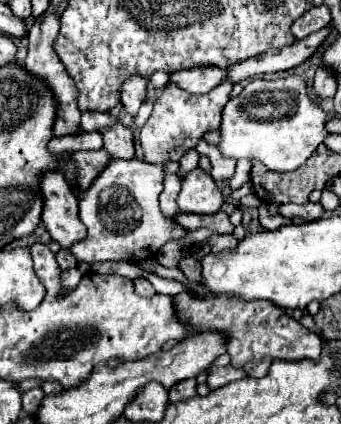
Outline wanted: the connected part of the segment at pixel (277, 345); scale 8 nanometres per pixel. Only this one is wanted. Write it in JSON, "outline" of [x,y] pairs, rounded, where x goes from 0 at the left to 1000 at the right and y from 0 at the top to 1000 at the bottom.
{"outline":[[[551,689],[504,698],[516,745],[545,769],[551,792],[592,783],[645,783],[663,797],[663,825],[674,858],[710,868],[739,892],[768,892],[804,844],[821,849],[891,849],[933,844],[944,830],[944,802],[933,788],[897,778],[833,726],[786,708],[727,708],[716,717],[669,717],[669,708],[633,708],[633,698],[563,698]]]}

